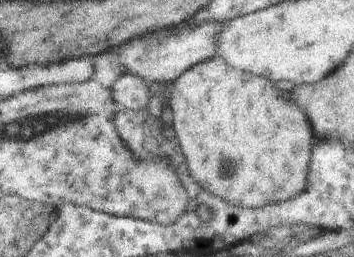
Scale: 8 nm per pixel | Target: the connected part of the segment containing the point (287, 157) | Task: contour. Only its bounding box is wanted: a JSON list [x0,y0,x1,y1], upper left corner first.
[169,56,314,209]

